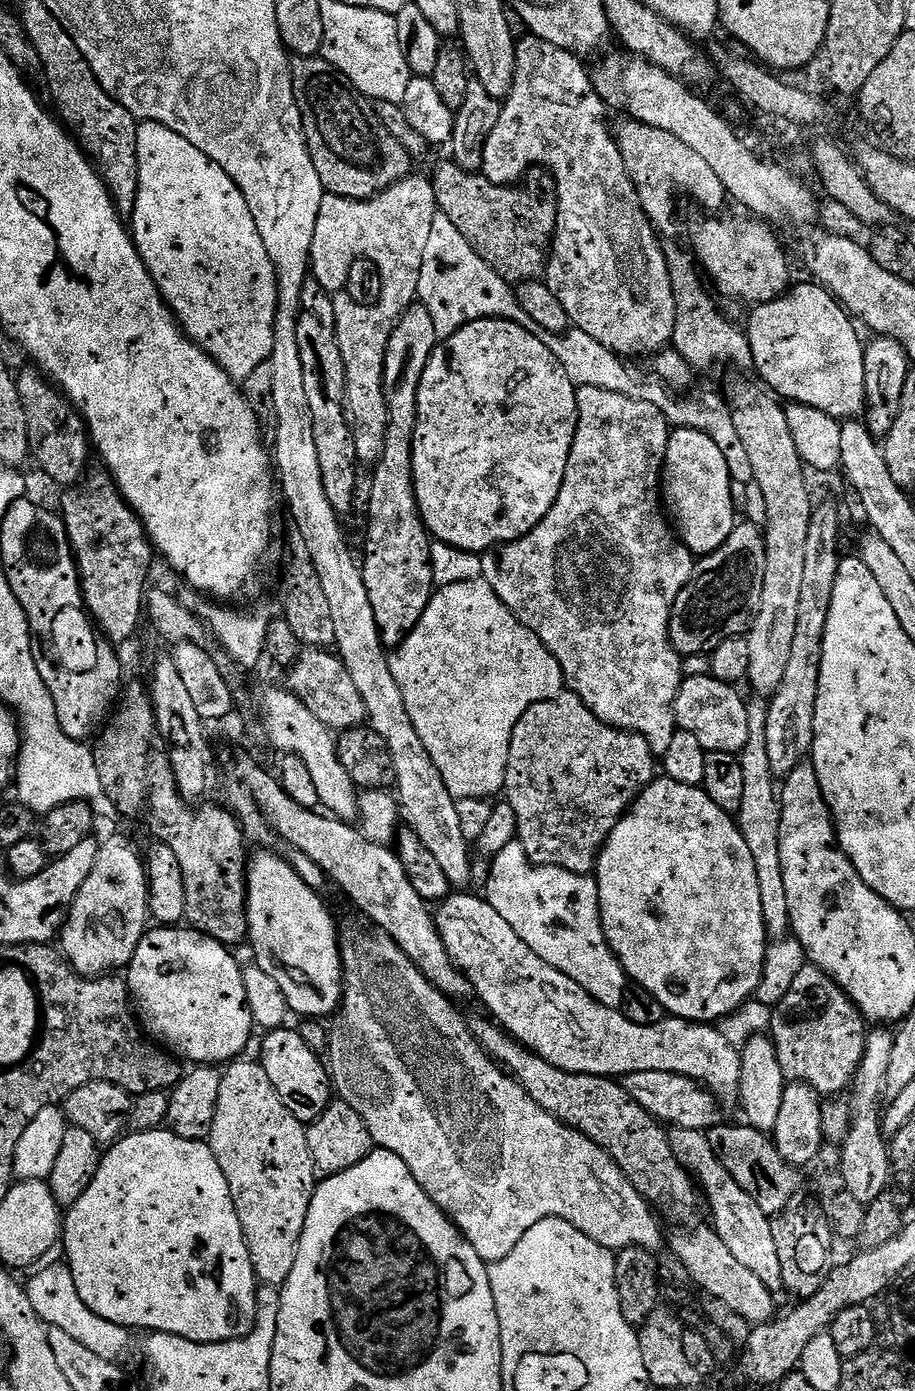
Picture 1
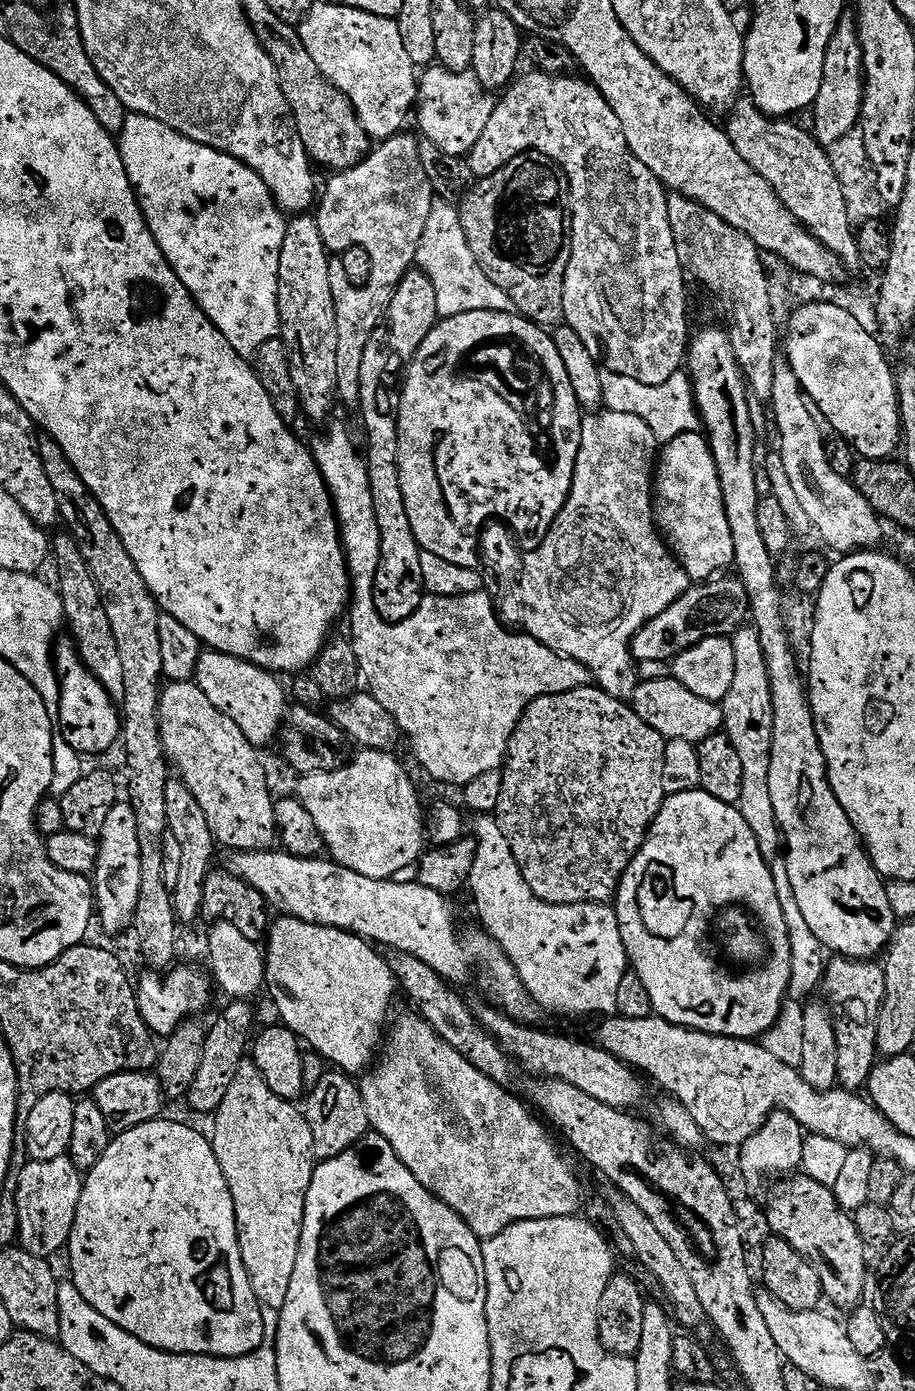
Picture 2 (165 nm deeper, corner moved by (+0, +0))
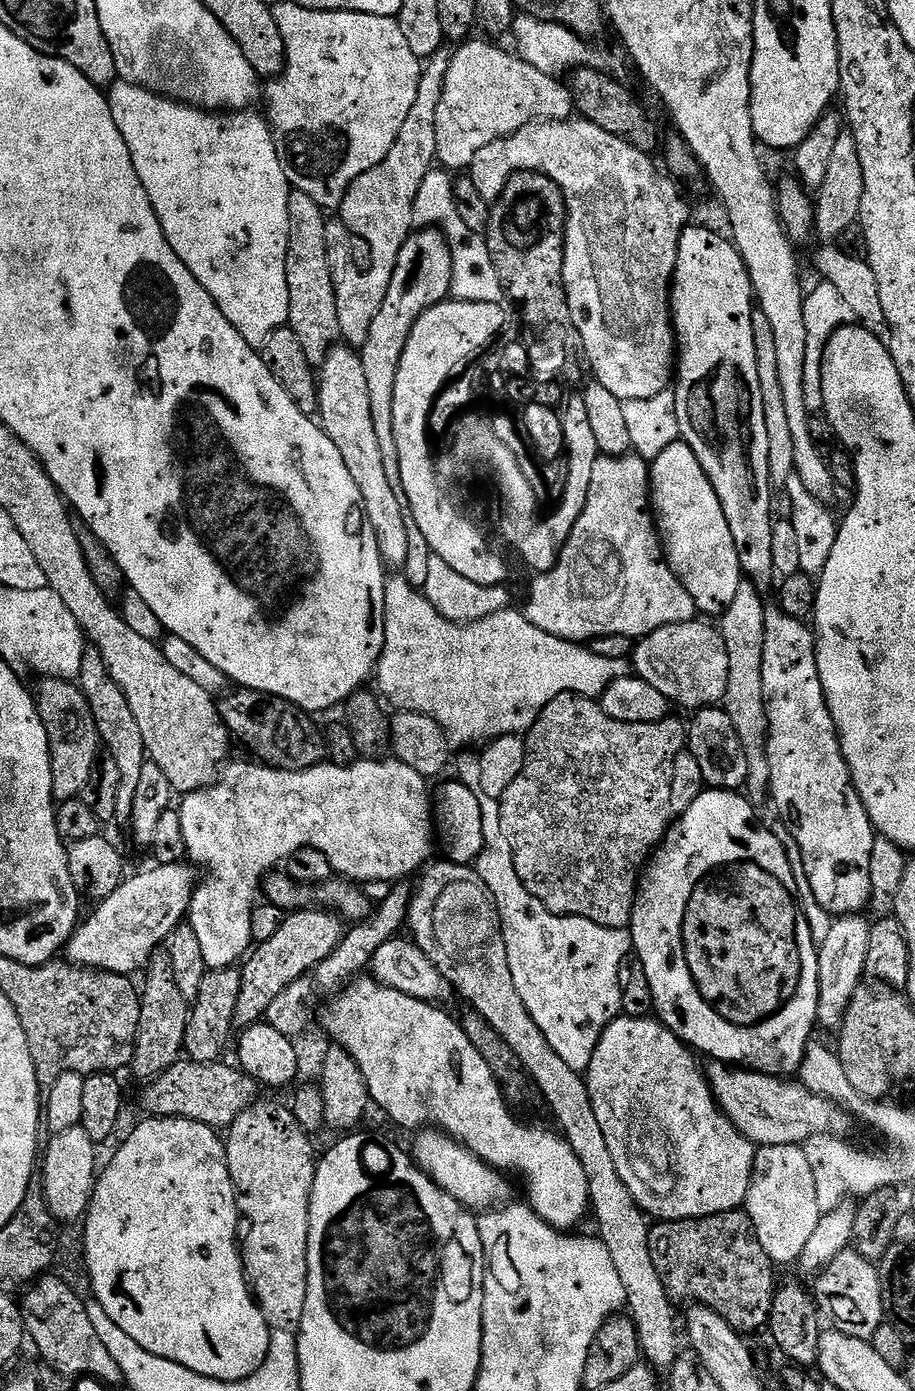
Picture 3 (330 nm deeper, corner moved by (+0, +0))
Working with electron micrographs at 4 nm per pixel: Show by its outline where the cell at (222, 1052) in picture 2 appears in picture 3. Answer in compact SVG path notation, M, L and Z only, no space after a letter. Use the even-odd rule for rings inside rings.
M320 908L297 909L285 915L274 938L256 944L240 968L242 980L238 990L238 1004L234 1006L233 1025L247 1026L261 1023L270 1010L270 1002L298 978L309 975L340 945L346 928L335 911Z

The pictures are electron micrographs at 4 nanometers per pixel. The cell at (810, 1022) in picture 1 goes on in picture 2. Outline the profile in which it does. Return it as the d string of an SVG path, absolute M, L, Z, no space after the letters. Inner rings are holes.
M836 956L827 961L822 988L823 991L828 991L829 1001L837 1000L844 1004L848 1000L848 1017L844 1024L842 1020L836 1025L840 1051L838 1084L845 1092L859 1093L867 1085L872 1069L878 1063L876 1035L880 1005L886 998L886 974L883 967L872 960L850 960L846 956Z

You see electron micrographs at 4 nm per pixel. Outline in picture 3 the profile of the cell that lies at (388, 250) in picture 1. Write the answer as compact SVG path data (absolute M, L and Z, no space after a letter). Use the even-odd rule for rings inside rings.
M442 46L441 48L439 48L439 50L437 50L436 53L434 53L433 56L427 57L426 63L423 65L422 71L420 73L420 81L418 82L418 94L414 98L414 106L410 106L410 114L406 114L406 122L402 122L402 130L398 130L398 138L394 142L394 146L390 146L390 154L386 154L386 158L382 158L382 162L378 162L378 166L374 166L374 170L366 170L366 174L362 174L361 176L359 176L359 178L356 179L356 181L354 183L352 183L352 185L350 185L346 191L344 191L344 199L341 200L340 206L338 209L338 215L340 215L341 221L329 219L326 223L326 258L330 262L330 274L332 275L332 281L334 282L334 294L336 295L336 305L338 306L338 326L340 327L339 339L341 341L343 341L343 343L345 345L348 345L351 349L359 350L359 348L362 347L362 345L366 342L366 338L370 334L370 325L374 322L374 318L378 314L378 310L382 310L382 302L386 298L386 290L390 286L390 278L392 277L392 270L391 270L391 267L388 267L388 266L395 264L396 259L398 258L398 254L402 250L402 246L406 243L406 241L408 241L409 236L411 236L413 231L414 231L414 225L412 222L412 210L414 208L414 198L416 198L418 196L418 186L422 186L422 178L426 178L426 174L428 172L433 171L434 165L437 163L437 158L436 158L436 114L438 112L438 102L440 101L440 98L442 96L442 86L444 85L444 82L446 80L446 70L450 70L450 62L452 61L452 53L453 53L453 49L451 47ZM352 235L357 236L358 238L366 238L366 242L370 242L370 250L372 251L373 261L380 262L380 259L382 259L384 256L384 260L386 262L385 265L388 265L388 266L385 266L385 268L379 268L379 266L376 266L376 267L373 267L371 270L365 270L365 269L359 268L358 265L356 265L356 263L354 262L353 256L351 256L351 254L350 254L350 238L352 237Z

